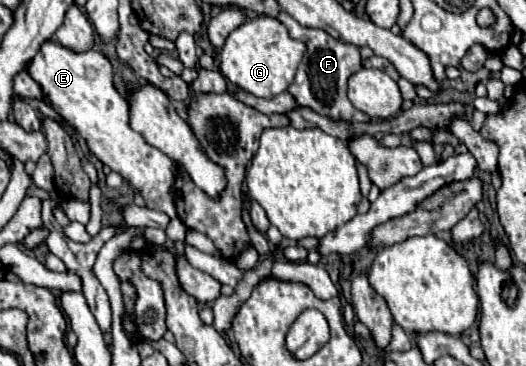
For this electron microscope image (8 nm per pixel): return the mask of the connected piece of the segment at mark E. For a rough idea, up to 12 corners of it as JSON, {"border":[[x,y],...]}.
{"border":[[42,43],[26,73],[104,165],[176,219],[174,165],[128,125],[100,51]]}

